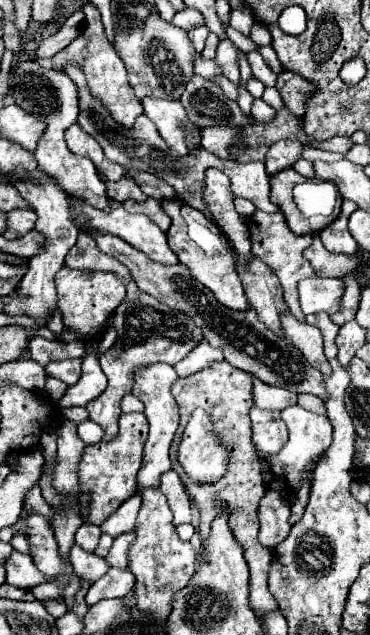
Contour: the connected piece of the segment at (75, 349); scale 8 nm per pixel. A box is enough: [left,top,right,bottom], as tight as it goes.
[29,337,85,367]

